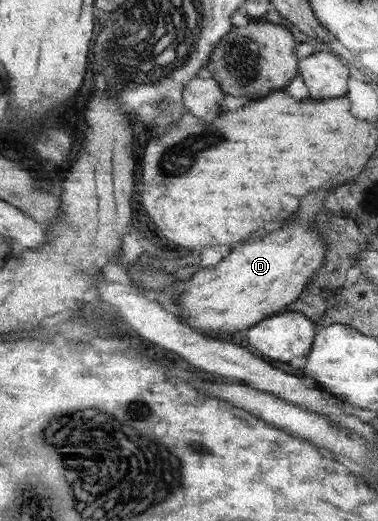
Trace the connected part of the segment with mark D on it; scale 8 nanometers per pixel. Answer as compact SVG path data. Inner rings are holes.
M289 226L277 232L271 232L255 242L249 240L247 244L237 246L221 264L217 266L201 267L189 281L187 288L181 293L178 300L180 318L189 326L209 334L213 332L239 332L259 324L262 320L269 319L286 310L288 304L295 302L298 296L304 294L305 287L309 284L317 270L325 260L325 242L311 226Z

